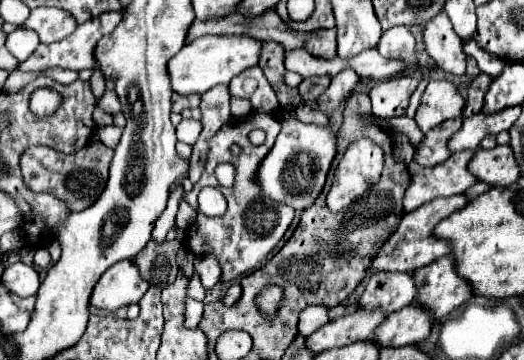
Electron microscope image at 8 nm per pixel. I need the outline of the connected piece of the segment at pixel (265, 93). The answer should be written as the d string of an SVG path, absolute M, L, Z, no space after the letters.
M258 65L242 71L234 81L230 81L230 95L252 101L252 107L258 113L274 113L278 109L274 89Z

